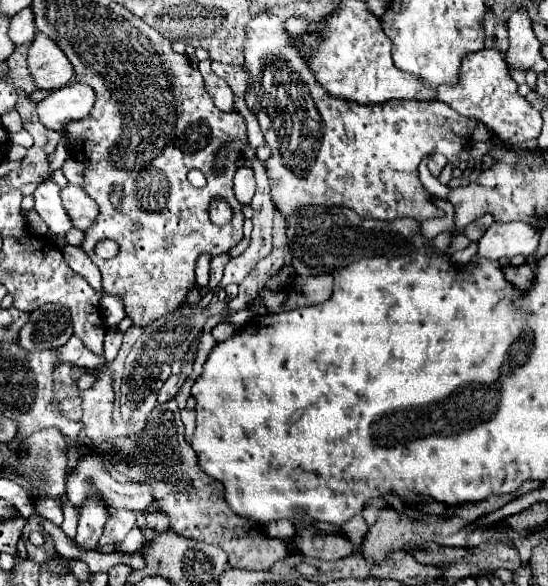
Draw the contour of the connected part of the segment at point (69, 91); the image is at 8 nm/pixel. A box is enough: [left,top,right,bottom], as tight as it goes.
[37,83,95,131]

